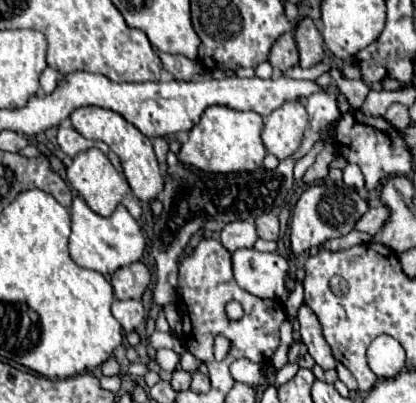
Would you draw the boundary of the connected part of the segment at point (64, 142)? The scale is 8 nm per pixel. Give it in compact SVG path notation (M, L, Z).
M66 128L66 130L58 130L58 146L62 148L62 152L66 152L70 158L74 158L78 152L82 150L88 150L88 148L98 148L102 150L108 160L114 164L114 168L122 174L122 166L120 166L120 160L118 156L104 144L104 142L96 142L96 140L88 140L84 136L80 136L76 130L72 128Z

